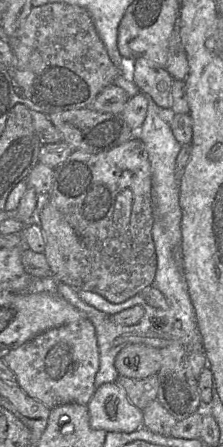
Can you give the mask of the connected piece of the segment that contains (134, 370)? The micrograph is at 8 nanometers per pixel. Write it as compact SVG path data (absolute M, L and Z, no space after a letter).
M130 344L119 351L114 365L119 375L140 380L157 374L161 360L159 348L145 344Z

